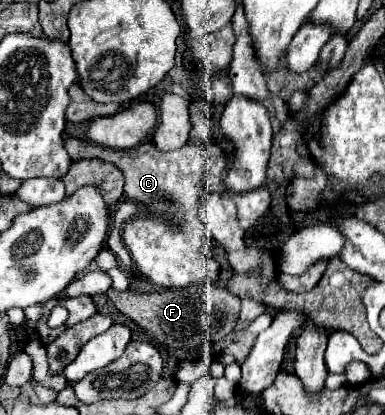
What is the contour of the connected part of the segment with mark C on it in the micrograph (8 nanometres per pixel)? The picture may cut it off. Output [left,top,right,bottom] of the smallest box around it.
[64,138,232,288]

